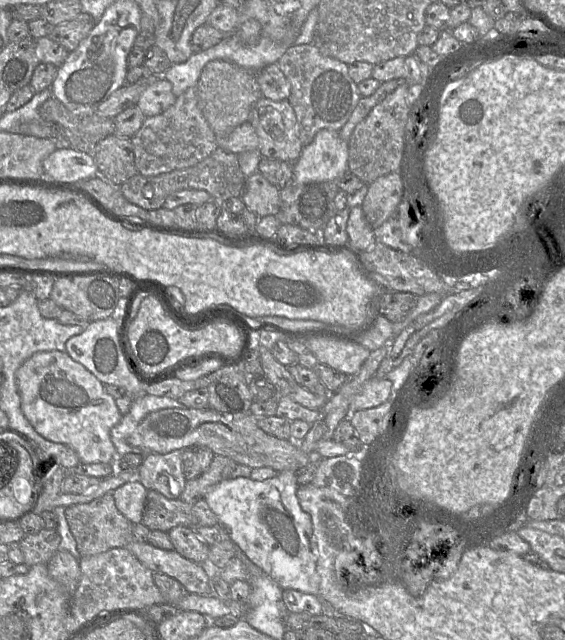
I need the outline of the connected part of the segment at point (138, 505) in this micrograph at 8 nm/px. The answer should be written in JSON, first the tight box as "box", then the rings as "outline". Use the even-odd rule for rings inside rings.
{"box":[112,482,148,524],"outline":[[[127,482],[112,494],[115,506],[133,524],[141,523],[148,490],[141,482]]]}

